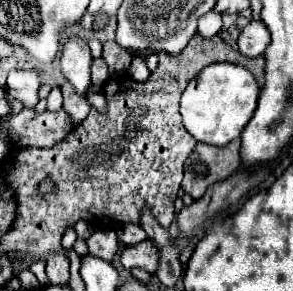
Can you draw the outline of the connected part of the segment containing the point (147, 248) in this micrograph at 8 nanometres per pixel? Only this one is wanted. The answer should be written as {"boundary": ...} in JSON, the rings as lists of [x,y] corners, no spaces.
{"boundary":[[[149,239],[137,243],[137,245],[129,245],[121,249],[121,265],[125,269],[133,269],[133,267],[141,267],[147,273],[155,273],[157,269],[157,259],[159,259],[159,251],[155,251],[155,243],[149,243]]]}

